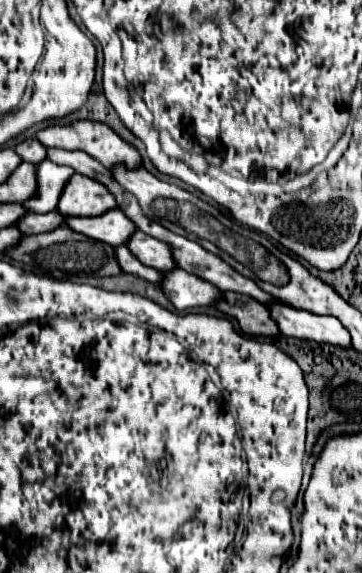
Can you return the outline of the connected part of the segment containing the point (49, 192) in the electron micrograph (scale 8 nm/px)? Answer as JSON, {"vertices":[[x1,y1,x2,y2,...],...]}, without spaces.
{"vertices":[[46,159,46,161,38,163,36,175,38,175,36,197,26,201,24,207,34,213,54,211,58,207,58,199,66,187,68,179,74,175,74,169,64,167,64,165,56,165,50,159]]}

